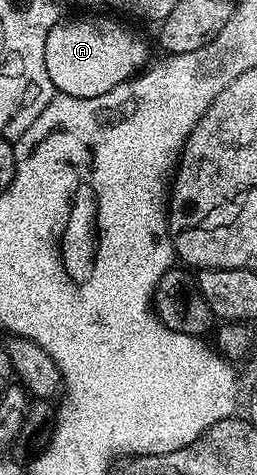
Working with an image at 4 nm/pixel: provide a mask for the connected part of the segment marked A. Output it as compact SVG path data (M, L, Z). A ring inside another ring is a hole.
M107 16L56 22L45 40L45 69L56 91L74 98L101 96L135 77L148 65L147 46L131 30L122 30Z

